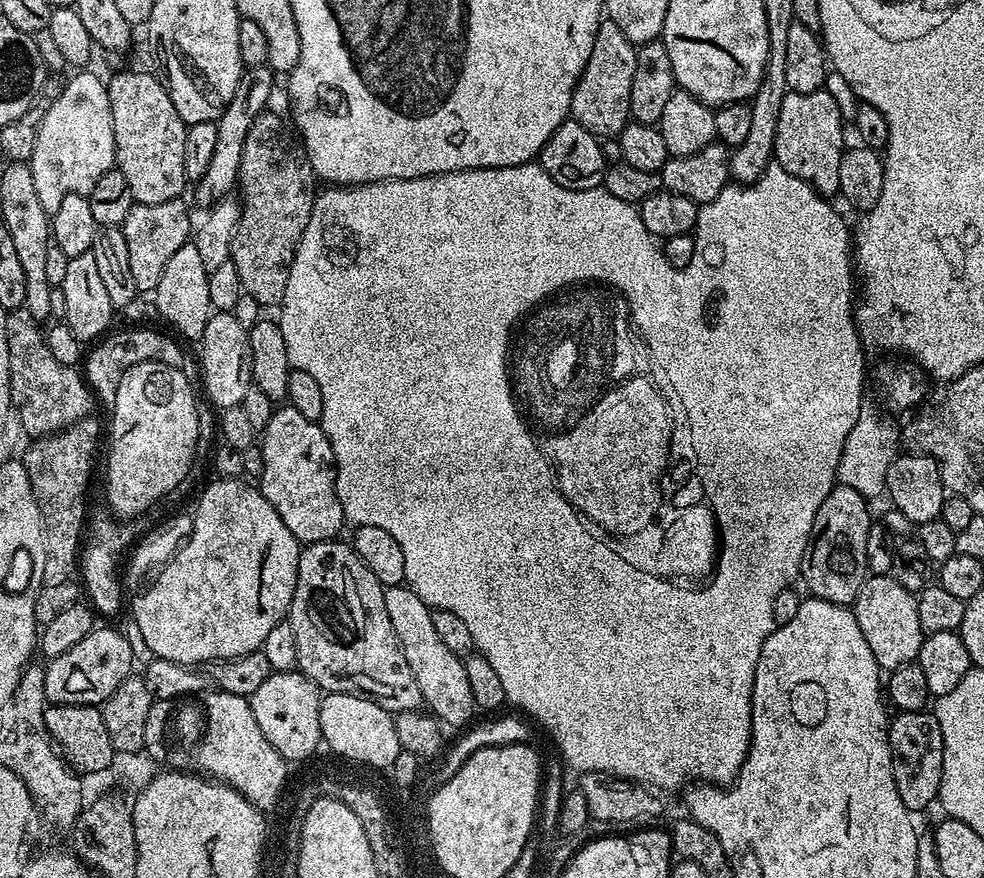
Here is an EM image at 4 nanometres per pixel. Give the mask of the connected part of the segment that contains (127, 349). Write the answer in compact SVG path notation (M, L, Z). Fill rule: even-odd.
M128 328L125 332L113 331L105 335L95 345L96 348L87 353L82 364L82 372L86 377L86 383L104 406L111 406L118 394L118 382L122 382L122 374L130 370L130 366L138 366L138 362L166 362L166 366L187 369L188 356L184 353L185 345L175 335L167 331L159 332L156 328Z

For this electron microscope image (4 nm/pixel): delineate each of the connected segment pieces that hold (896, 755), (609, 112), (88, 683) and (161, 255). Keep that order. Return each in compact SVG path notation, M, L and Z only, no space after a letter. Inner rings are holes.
M928 710L922 712L897 711L888 726L888 749L892 755L894 786L902 794L902 802L913 814L937 803L944 761L944 743L938 718Z
M607 18L601 19L598 34L594 34L594 50L580 75L572 95L571 119L578 121L598 138L616 138L630 122L630 85L634 82L634 62L637 45L631 44Z
M93 627L90 634L86 634L86 638L82 638L82 642L78 642L78 646L70 646L70 650L66 650L66 654L58 654L58 658L54 658L50 662L50 666L44 669L44 685L46 686L46 701L48 704L90 704L93 706L103 705L105 700L110 698L110 694L114 694L114 690L118 690L118 686L129 676L133 675L132 668L132 644L120 632L115 632L112 628Z
M183 199L157 204L133 203L123 222L126 250L130 250L130 271L134 273L134 286L137 293L155 293L166 262L186 243L194 232L194 220L188 217L188 208Z

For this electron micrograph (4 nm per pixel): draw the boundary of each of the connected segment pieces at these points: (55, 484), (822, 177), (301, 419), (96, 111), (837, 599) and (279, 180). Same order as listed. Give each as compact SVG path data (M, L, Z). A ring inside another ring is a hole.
M92 419L78 420L63 430L33 439L29 443L32 445L22 453L32 493L44 517L44 545L48 551L43 582L46 586L73 579L78 572L82 537L86 532L84 503L88 500L88 479L96 456L96 435L100 432L99 422Z
M791 90L782 98L782 110L778 110L778 134L774 138L774 160L790 174L802 178L815 192L825 198L839 193L838 166L846 151L844 144L846 117L830 94L821 90L802 94Z
M291 406L277 407L262 430L258 447L262 450L260 493L278 510L278 518L286 522L286 530L301 545L337 539L346 528L346 521L336 489L334 450L319 423L298 414Z
M80 70L76 76L68 76L62 94L46 110L42 118L42 126L38 130L38 146L34 146L34 154L31 158L32 173L34 174L34 186L38 193L38 202L42 202L42 210L52 213L58 210L62 198L66 194L82 194L89 197L92 189L97 185L102 174L110 171L116 162L116 147L114 146L114 118L110 112L110 94L107 83L99 80L92 70Z
M837 483L836 487L826 494L826 502L818 506L818 514L814 514L814 526L808 539L808 545L804 551L804 557L800 563L799 579L804 580L808 587L807 595L817 600L825 600L831 604L851 606L856 602L856 595L860 587L864 585L869 575L866 562L866 534L870 534L870 526L874 522L874 516L868 513L869 501L858 490L850 490L850 486Z
M265 110L257 116L256 120L250 126L250 134L246 136L246 146L242 150L242 162L240 163L240 179L238 181L238 192L244 195L244 204L239 205L238 219L236 221L236 233L234 234L234 242L232 243L232 258L234 266L238 266L238 278L242 278L242 286L245 293L256 299L261 306L278 306L282 302L282 298L286 294L286 278L290 278L290 265L294 262L294 254L298 250L298 242L302 238L302 234L306 230L306 222L310 222L310 214L314 210L314 202L318 195L318 177L316 172L310 166L308 154L304 150L304 145L294 135L293 129L284 125L284 120L278 113L273 110Z

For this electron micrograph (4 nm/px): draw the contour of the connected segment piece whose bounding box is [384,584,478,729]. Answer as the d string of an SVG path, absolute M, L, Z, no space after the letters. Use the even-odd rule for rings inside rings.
M404 584L385 588L384 597L390 626L394 626L402 654L406 654L406 663L410 665L410 674L414 674L414 682L418 682L418 690L422 690L423 707L445 725L453 724L460 729L471 725L474 720L472 715L477 715L478 709L470 690L470 682L466 679L466 666L463 659L456 656L454 650L448 649L442 637L434 631L433 609Z

